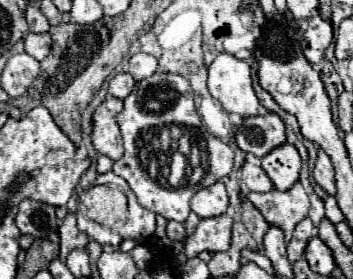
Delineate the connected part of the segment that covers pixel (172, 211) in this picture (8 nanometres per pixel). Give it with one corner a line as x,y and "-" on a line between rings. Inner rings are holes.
154,74
134,84
132,92
124,98
124,110
116,116
116,124
124,140
124,156
114,162
112,172
128,182
140,206
164,216
166,220
186,222
190,214
190,198
224,178
232,170
234,152
220,138
212,136
196,112
190,82
178,74
-
178,128
178,150
186,156
186,174
178,188
168,184
168,152
160,144
160,136

